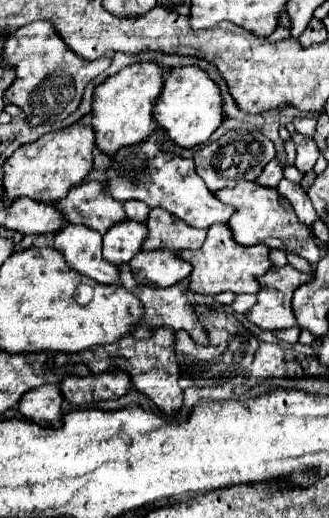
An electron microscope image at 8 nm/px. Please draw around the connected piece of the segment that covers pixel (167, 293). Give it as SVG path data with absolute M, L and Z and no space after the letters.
M120 265L120 283L124 289L136 293L136 297L140 297L140 301L144 303L144 319L140 321L140 325L136 327L134 331L134 337L150 337L152 335L152 329L158 329L158 327L170 327L174 331L188 331L190 337L198 343L198 345L208 345L208 333L206 329L202 327L202 323L198 321L198 315L194 311L194 305L188 301L186 297L186 289L188 289L188 283L190 279L182 279L178 281L176 285L170 285L170 287L164 287L164 289L156 289L156 287L148 287L148 285L140 285L136 283L136 279L132 277L132 271L128 269L128 265Z

